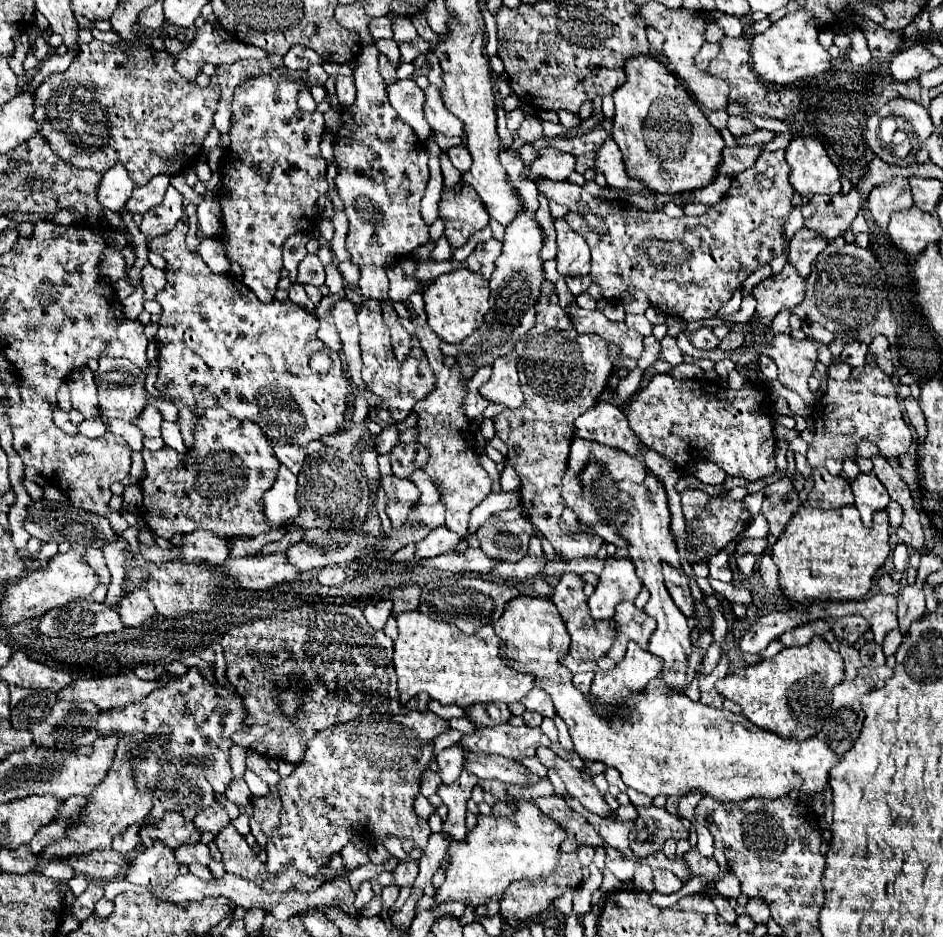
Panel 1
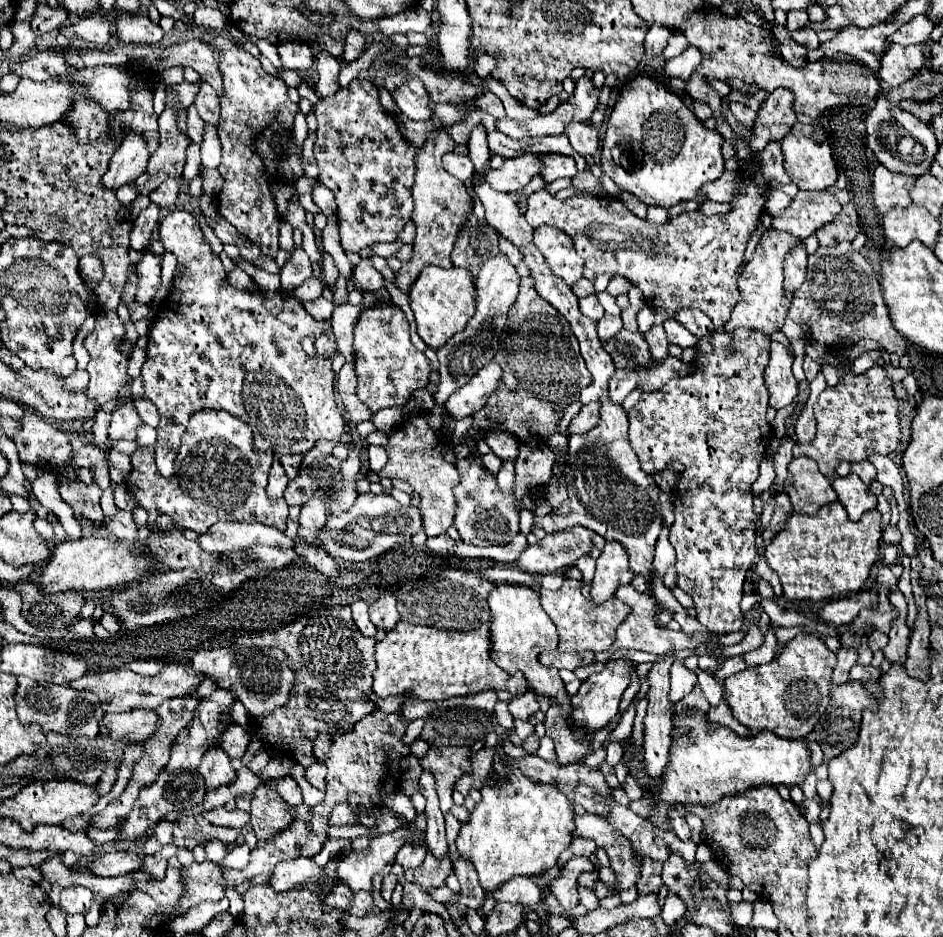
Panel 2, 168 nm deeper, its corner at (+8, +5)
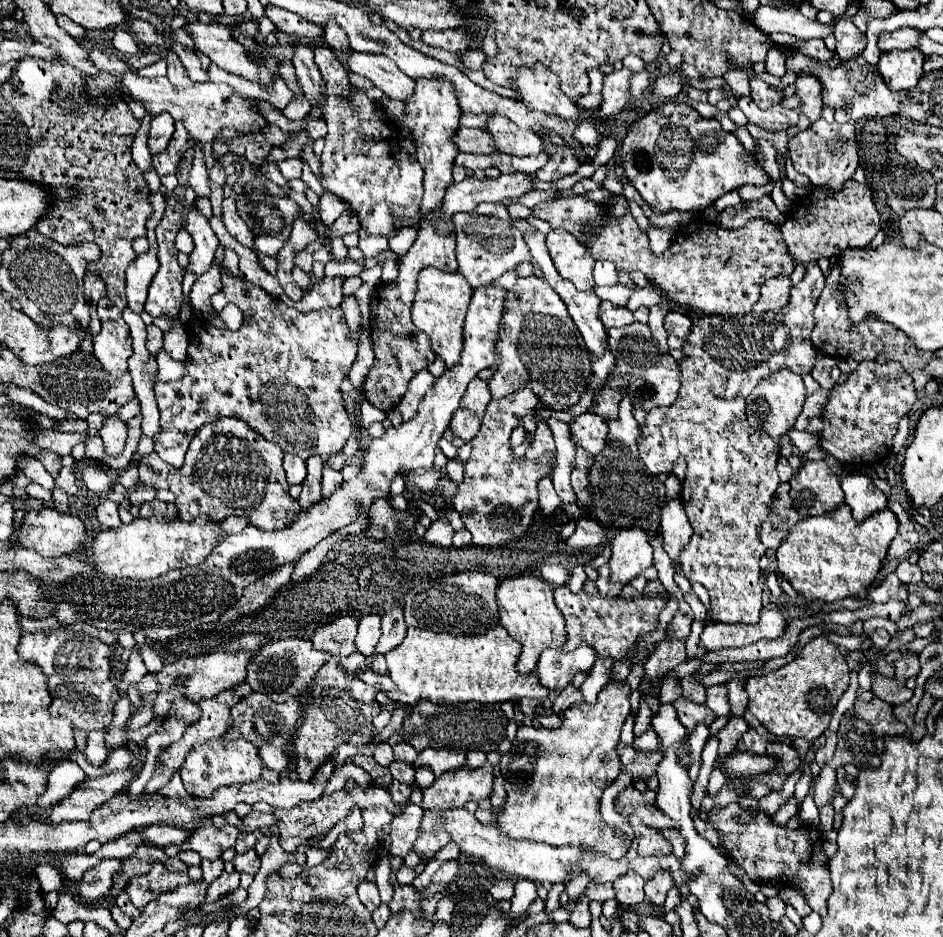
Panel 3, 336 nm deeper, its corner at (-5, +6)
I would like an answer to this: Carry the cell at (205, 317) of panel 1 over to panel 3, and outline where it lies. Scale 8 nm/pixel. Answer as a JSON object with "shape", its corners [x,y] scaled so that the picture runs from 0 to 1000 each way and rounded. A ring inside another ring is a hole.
{"shape":[[[235,292],[235,312],[240,318],[259,333],[259,346],[255,352],[231,352],[221,344],[208,344],[208,352],[201,352],[199,371],[199,399],[189,408],[165,408],[165,425],[170,438],[170,461],[165,463],[165,482],[172,491],[185,499],[193,497],[199,482],[199,474],[208,459],[216,453],[248,444],[259,448],[269,461],[278,463],[286,472],[295,472],[301,482],[314,485],[320,491],[329,487],[348,489],[365,478],[373,461],[373,448],[365,435],[361,410],[367,403],[375,382],[378,367],[369,363],[367,342],[361,329],[344,329],[320,335],[314,329],[293,322],[284,312],[265,301],[255,301],[248,295]]]}

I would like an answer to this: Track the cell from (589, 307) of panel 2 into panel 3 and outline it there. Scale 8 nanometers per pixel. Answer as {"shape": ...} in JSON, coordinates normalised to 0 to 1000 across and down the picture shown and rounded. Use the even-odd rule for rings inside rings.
{"shape":[[[638,322],[636,324],[636,342],[643,350],[657,350],[657,348],[670,346],[672,337],[666,329],[655,329],[647,322]]]}

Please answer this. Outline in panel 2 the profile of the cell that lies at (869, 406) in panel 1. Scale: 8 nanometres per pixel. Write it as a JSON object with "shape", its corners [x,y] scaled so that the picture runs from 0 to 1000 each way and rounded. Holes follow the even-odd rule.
{"shape":[[[926,392],[913,400],[896,398],[885,413],[877,413],[864,430],[866,464],[860,473],[843,475],[843,488],[856,486],[869,494],[869,503],[875,509],[885,507],[892,492],[913,494],[926,483],[945,486],[955,466],[953,456],[953,428],[947,419],[936,392]]]}

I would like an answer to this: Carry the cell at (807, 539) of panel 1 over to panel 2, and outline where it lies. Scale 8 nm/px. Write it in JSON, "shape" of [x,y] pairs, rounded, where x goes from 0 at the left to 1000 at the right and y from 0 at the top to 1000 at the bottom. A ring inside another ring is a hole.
{"shape":[[[885,535],[871,541],[864,550],[839,547],[832,565],[811,582],[811,594],[815,605],[826,614],[830,635],[837,641],[869,641],[911,631],[932,594],[932,577],[934,547],[930,543],[915,547],[907,558],[900,556],[896,541]]]}

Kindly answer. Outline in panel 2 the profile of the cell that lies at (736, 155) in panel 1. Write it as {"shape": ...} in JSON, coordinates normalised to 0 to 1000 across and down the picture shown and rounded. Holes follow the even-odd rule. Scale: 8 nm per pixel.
{"shape":[[[824,95],[807,110],[803,129],[796,136],[796,144],[790,146],[799,163],[807,163],[811,155],[815,155],[818,150],[828,150],[837,142],[837,138],[845,129],[839,110],[841,99],[837,95]]]}

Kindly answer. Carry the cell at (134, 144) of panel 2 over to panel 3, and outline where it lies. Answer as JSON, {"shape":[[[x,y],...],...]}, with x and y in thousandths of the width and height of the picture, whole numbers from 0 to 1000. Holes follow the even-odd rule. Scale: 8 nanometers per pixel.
{"shape":[[[172,120],[172,124],[163,124],[159,134],[159,147],[157,147],[159,162],[161,164],[172,162],[178,156],[182,143],[185,143],[185,126],[176,124],[176,120]]]}

